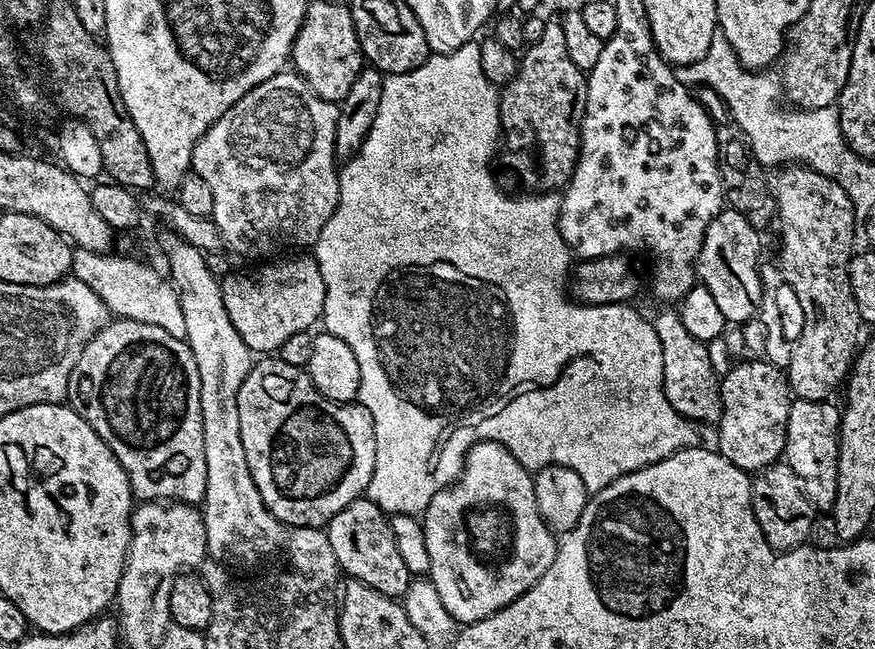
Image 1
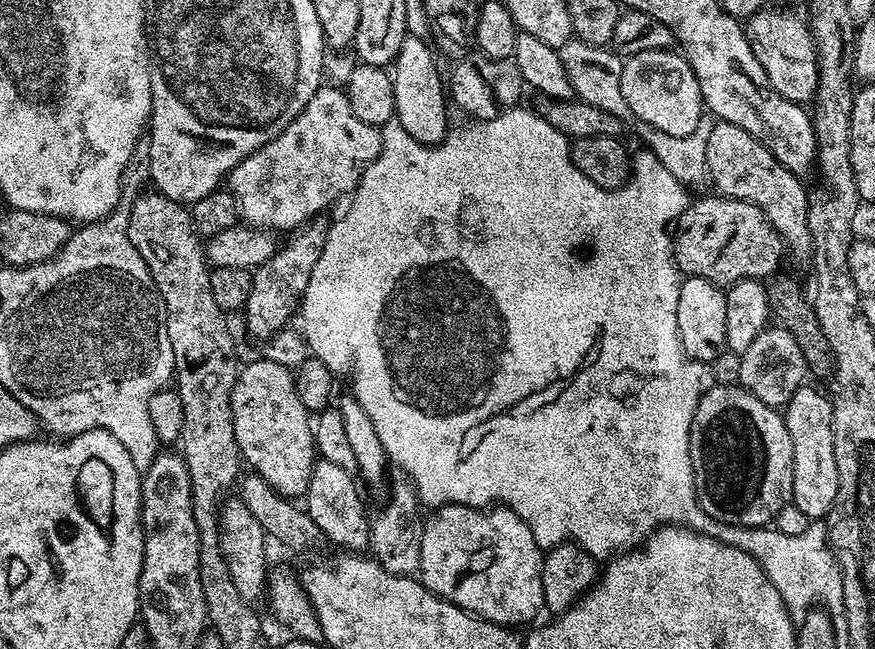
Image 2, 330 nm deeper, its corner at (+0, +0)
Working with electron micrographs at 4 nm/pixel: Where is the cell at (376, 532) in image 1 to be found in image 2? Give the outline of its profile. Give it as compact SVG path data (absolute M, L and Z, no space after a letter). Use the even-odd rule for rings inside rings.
M317 459L310 474L310 486L306 493L306 511L314 524L318 526L324 540L333 540L340 550L352 554L360 554L368 548L368 530L370 527L370 512L364 509L364 500L356 489L357 481L353 473L333 466L331 462Z

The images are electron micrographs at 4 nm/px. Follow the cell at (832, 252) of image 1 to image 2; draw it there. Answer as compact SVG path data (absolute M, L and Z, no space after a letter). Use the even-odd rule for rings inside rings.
M723 122L713 123L710 130L710 138L706 142L706 162L708 163L708 174L710 184L719 195L729 196L735 200L745 200L754 206L758 206L758 210L762 210L762 214L766 214L766 218L774 226L774 230L778 230L778 234L784 240L784 246L789 257L792 256L796 260L811 261L812 258L812 235L810 234L810 218L808 217L808 198L809 189L804 189L805 181L801 177L795 176L782 162L778 162L774 154L762 144L750 136L746 130L742 130L740 126L727 124Z

